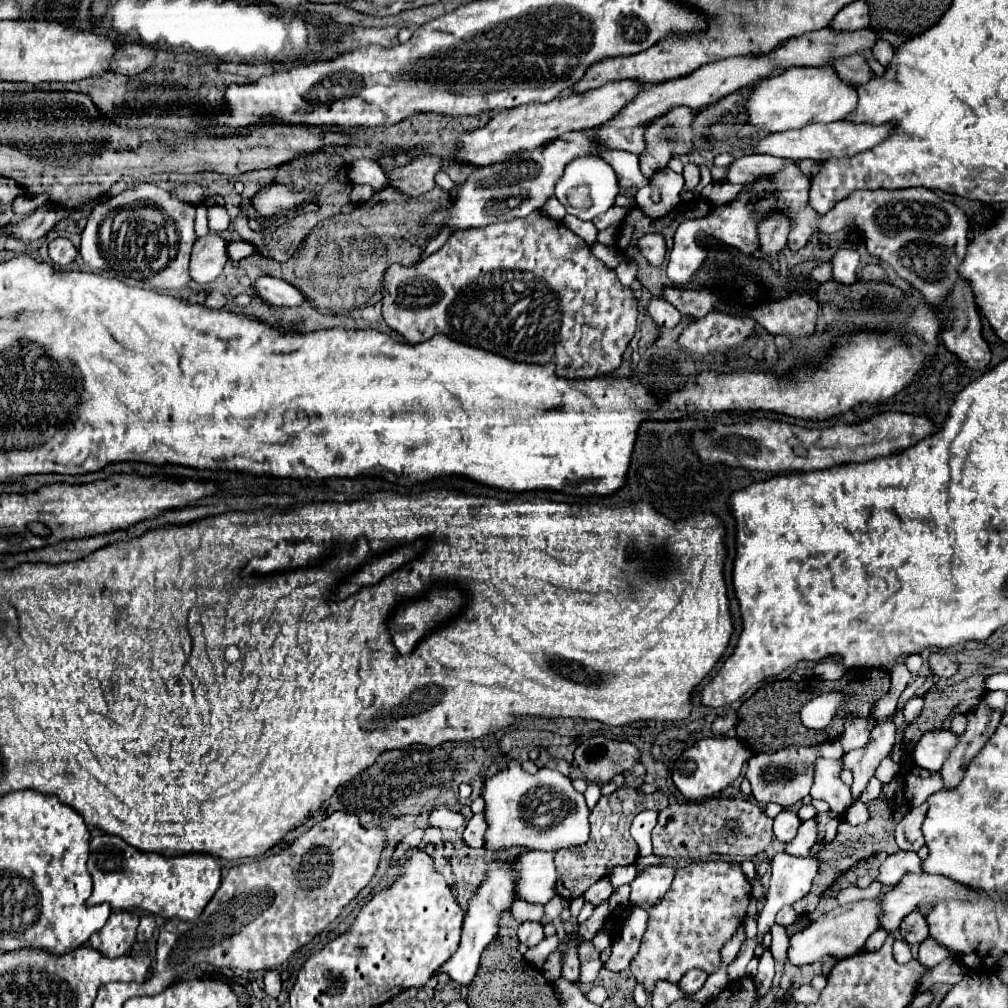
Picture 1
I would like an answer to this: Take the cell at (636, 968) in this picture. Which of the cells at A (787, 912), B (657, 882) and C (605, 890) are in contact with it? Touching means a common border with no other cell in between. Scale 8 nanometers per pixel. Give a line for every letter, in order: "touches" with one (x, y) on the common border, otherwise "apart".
A: apart
B: touches (665, 893)
C: apart

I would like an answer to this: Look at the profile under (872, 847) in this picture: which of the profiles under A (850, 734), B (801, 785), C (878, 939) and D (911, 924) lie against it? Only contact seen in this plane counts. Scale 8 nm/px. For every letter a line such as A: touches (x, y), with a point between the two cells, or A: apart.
A: apart
B: apart
C: apart
D: apart

